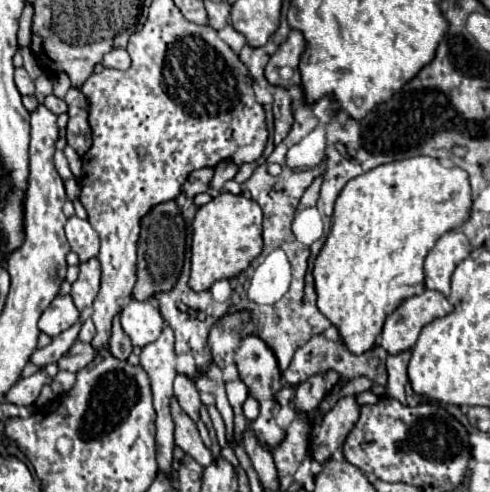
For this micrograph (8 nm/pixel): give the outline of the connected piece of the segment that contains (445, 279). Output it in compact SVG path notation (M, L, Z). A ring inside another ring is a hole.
M448 231L444 233L434 249L426 255L424 273L426 273L426 287L440 291L442 295L450 295L450 277L460 261L470 255L468 239L462 231Z

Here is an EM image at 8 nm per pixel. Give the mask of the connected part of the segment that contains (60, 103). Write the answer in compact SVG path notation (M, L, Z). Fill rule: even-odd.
M48 95L48 97L44 99L44 105L46 105L52 113L56 113L56 115L60 115L60 113L66 113L66 111L68 111L66 101L64 101L64 99L60 99L60 97L56 97L56 95Z

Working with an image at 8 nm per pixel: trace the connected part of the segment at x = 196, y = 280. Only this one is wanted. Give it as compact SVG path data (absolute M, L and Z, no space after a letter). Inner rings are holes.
M218 193L196 211L192 229L190 287L194 291L208 291L214 281L240 275L262 253L262 209L254 199L242 193Z

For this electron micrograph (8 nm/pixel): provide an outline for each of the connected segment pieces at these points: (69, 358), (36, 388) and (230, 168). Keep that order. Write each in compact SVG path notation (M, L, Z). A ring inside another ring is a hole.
M76 341L76 343L68 349L68 353L64 353L64 355L60 357L60 361L58 361L58 369L76 373L76 371L80 371L82 367L86 367L86 365L94 359L94 355L96 355L96 351L92 349L90 343Z
M42 369L38 373L34 373L34 375L30 375L30 377L18 379L10 387L10 391L6 393L6 401L14 403L14 405L26 405L26 407L30 407L38 399L40 389L42 389L44 383L46 383L46 375L44 375Z
M220 161L216 165L216 173L214 173L214 179L212 179L212 187L214 189L222 189L222 185L228 179L234 179L236 171L238 171L238 165L234 165L234 161Z

